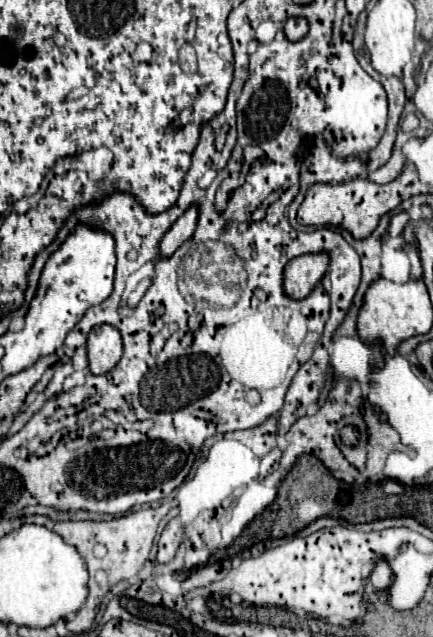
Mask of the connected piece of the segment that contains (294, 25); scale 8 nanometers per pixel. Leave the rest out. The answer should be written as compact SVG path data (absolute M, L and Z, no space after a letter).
M290 18L286 20L284 24L284 34L288 40L296 42L296 40L302 40L308 32L308 22L304 18Z

